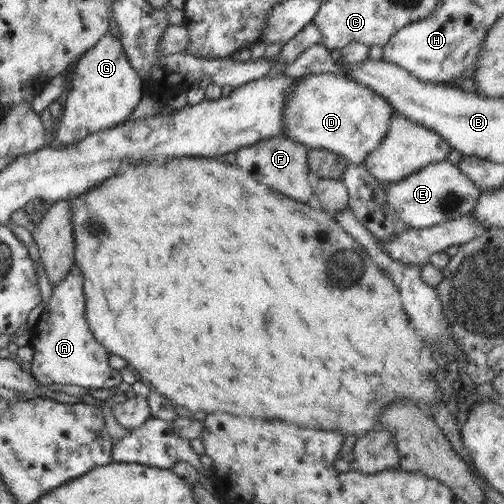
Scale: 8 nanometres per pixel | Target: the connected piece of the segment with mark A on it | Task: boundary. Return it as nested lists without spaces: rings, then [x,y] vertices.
[[[74,264],[56,286],[46,306],[35,314],[29,345],[34,349],[28,369],[43,386],[51,383],[76,384],[82,388],[114,388],[122,382],[120,371],[108,365],[111,355],[95,338],[85,319],[86,297],[80,269]]]

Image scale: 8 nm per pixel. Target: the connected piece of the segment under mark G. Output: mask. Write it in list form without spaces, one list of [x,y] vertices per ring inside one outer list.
[[[110,32],[92,50],[82,54],[67,76],[68,85],[62,98],[64,110],[54,136],[55,144],[60,146],[77,143],[89,134],[126,122],[145,93],[141,78],[123,54],[121,40]]]

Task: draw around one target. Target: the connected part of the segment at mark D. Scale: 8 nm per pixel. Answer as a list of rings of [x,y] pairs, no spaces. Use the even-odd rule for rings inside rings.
[[[307,74],[298,78],[288,95],[282,111],[283,132],[308,149],[326,149],[350,165],[360,165],[386,136],[392,110],[385,98],[348,76]]]

